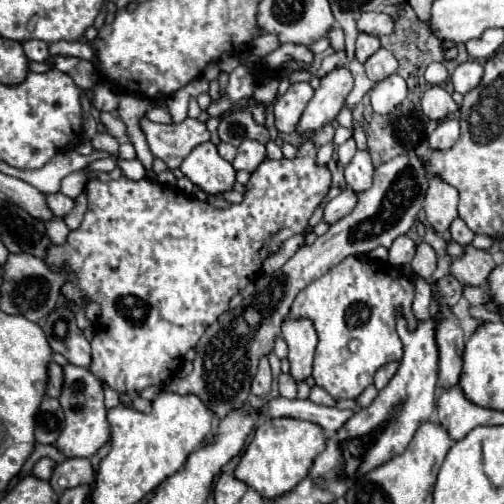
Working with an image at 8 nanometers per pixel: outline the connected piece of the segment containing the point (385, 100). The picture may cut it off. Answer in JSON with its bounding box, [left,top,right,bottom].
[370,74,406,114]

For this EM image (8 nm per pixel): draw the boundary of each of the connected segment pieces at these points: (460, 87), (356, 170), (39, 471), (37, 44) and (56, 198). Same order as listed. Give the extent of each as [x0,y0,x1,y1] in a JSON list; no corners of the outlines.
[[452,60,482,94],[344,150,374,194],[32,458,54,480],[22,40,50,62],[46,192,74,218]]

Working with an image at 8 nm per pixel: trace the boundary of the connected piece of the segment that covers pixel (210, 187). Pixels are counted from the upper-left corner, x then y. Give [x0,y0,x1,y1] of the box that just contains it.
[180,142,236,194]

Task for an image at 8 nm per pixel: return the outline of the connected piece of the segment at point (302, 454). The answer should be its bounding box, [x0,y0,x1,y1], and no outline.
[234,418,326,498]

